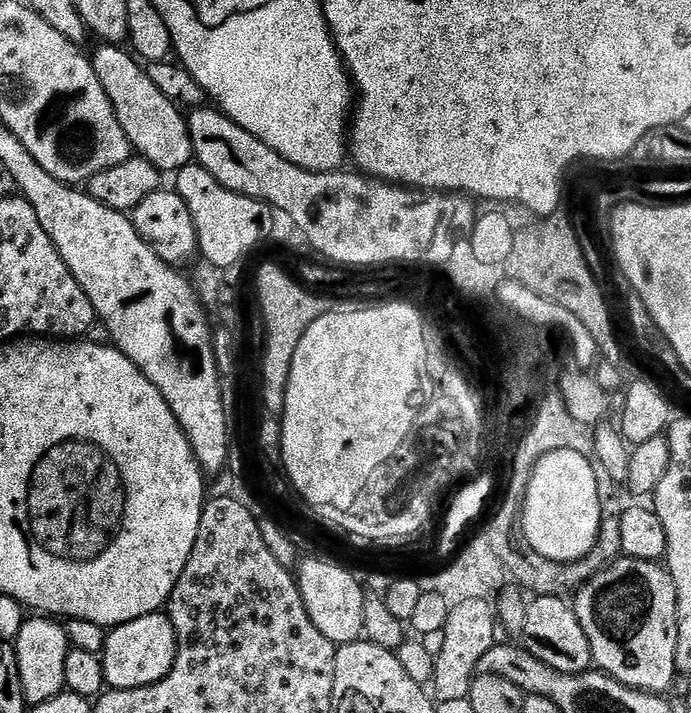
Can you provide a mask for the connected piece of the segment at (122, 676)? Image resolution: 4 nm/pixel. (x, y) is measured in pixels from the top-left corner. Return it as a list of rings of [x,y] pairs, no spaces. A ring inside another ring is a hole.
[[[163,611],[134,618],[122,626],[107,633],[102,659],[104,661],[104,678],[109,689],[141,688],[165,680],[174,666],[178,651],[176,631],[172,617]]]

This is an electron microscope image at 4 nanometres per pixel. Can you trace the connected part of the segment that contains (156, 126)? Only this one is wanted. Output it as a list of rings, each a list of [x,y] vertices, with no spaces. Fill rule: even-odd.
[[[105,42],[99,46],[101,48],[91,53],[90,59],[98,74],[98,82],[102,82],[102,90],[106,90],[133,149],[164,174],[175,174],[193,163],[188,122],[185,113],[179,112],[181,109],[175,100],[158,90],[158,86],[151,81],[147,67],[127,47]]]

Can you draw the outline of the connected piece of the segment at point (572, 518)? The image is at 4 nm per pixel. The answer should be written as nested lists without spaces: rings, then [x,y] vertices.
[[[561,446],[552,448],[553,452],[544,452],[536,464],[529,480],[528,491],[524,493],[524,532],[530,546],[542,554],[544,558],[554,562],[574,563],[588,556],[598,542],[602,506],[598,496],[598,482],[595,476],[598,473],[593,461],[585,453],[574,450],[564,450]]]

